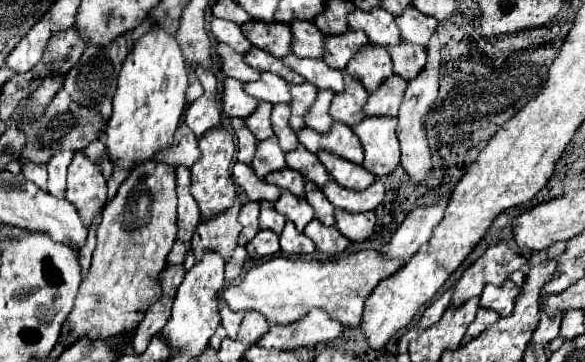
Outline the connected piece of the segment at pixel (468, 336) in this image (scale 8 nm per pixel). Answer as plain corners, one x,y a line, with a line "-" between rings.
480,308
478,314
476,314
476,318
474,318
474,322
468,326
468,330
466,330
464,338
462,338
462,344
468,344
472,338
480,336
480,334
482,334
490,324
494,324
498,318
500,318
500,314
496,314
496,312
492,312
492,310
486,310
486,308

